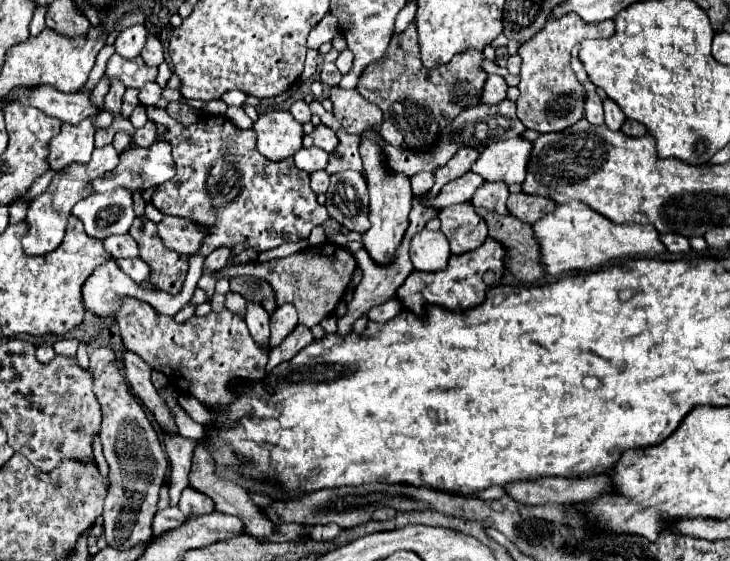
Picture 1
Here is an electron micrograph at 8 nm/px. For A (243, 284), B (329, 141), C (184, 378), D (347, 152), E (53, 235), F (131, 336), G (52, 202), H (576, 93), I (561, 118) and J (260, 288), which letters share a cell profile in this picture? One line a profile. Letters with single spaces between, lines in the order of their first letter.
A J
B
C F
D
E G
H I

